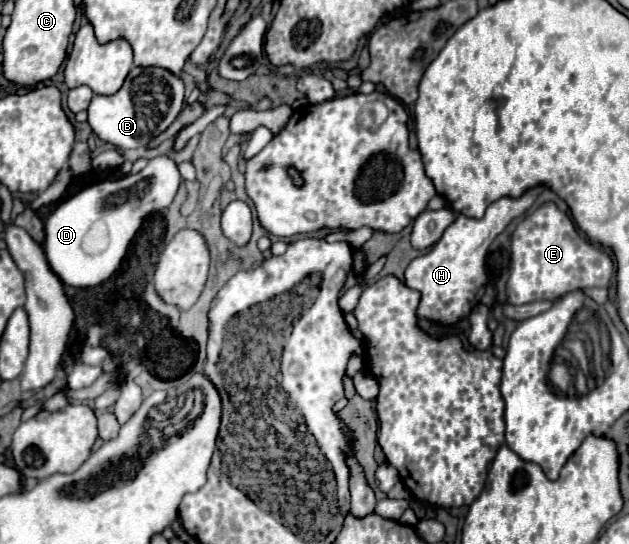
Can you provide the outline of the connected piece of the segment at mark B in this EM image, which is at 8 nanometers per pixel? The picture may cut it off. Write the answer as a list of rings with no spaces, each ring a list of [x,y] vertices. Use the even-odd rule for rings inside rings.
[[[132,67],[122,89],[110,97],[94,95],[88,107],[88,123],[92,131],[118,149],[134,149],[152,143],[178,117],[184,103],[184,85],[180,77],[160,67]]]

